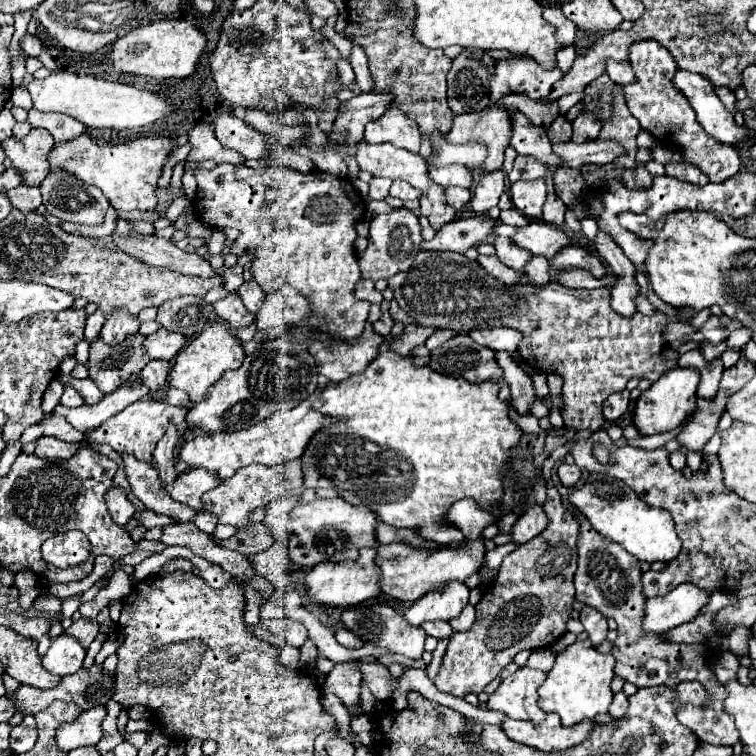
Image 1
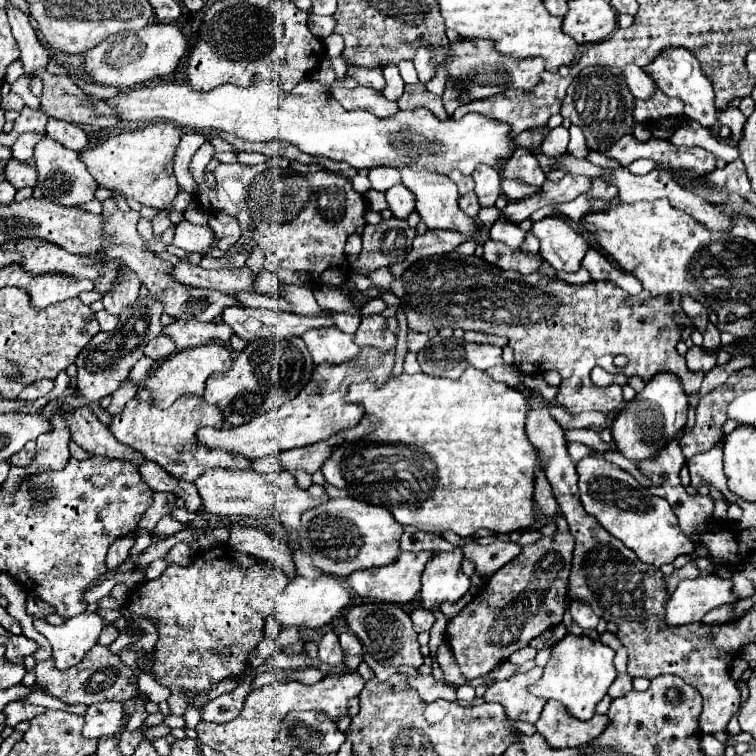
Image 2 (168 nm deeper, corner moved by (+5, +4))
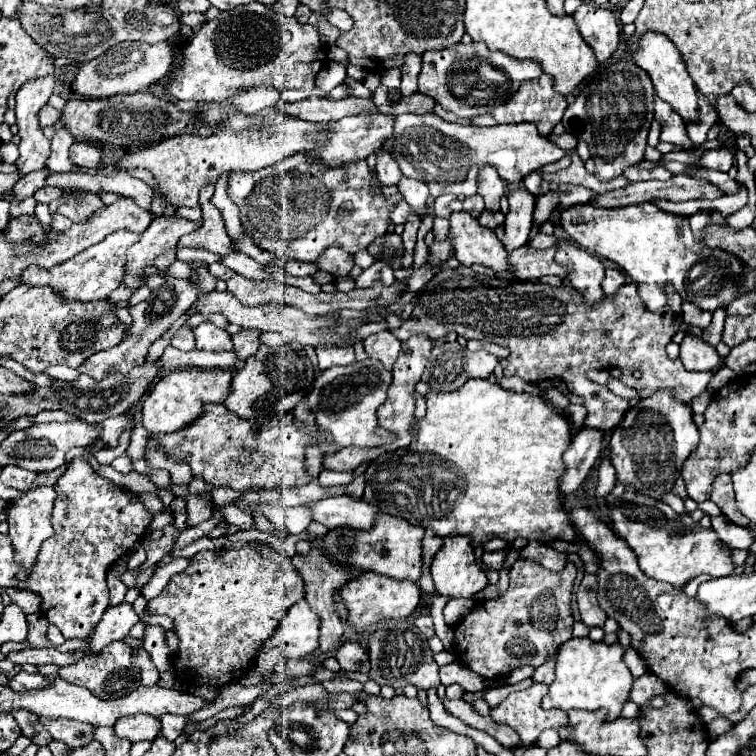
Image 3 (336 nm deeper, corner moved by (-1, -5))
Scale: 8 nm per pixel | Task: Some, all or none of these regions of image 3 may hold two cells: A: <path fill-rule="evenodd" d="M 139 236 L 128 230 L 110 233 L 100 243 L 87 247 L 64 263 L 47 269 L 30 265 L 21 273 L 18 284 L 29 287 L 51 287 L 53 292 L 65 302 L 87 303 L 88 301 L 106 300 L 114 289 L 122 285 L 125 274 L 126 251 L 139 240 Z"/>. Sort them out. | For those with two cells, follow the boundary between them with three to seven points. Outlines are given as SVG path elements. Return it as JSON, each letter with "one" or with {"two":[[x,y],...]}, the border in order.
{"A":"one"}

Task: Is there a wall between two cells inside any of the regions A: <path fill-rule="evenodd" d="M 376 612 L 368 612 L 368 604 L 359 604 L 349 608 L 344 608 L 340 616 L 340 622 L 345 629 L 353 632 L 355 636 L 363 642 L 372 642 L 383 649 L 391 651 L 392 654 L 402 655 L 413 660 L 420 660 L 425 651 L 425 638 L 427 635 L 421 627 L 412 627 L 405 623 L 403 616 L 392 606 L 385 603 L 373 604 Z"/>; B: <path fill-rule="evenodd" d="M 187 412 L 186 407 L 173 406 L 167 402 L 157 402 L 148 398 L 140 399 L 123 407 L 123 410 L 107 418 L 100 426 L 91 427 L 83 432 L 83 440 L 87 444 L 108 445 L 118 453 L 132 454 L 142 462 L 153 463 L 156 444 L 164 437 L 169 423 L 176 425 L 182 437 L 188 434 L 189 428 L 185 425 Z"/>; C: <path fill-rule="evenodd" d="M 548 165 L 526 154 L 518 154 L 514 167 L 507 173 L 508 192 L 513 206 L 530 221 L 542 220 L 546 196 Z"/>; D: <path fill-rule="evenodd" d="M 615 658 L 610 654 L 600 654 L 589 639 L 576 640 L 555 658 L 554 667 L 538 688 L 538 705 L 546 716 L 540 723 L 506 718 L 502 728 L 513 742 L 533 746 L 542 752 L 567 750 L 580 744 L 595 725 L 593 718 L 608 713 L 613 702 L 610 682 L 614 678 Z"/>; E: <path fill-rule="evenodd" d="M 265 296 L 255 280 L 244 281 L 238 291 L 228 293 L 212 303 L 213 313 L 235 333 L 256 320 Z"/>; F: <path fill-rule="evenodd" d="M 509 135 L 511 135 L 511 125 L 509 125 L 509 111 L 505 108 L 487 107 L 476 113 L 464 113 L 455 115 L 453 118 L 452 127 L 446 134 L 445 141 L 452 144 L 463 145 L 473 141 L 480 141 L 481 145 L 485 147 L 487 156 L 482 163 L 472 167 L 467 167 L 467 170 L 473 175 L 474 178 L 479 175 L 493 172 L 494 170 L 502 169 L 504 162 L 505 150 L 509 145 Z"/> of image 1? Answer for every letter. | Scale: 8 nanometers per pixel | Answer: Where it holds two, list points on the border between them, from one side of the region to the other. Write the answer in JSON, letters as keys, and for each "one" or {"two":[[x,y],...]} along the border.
{"A":"one","B":"one","C":{"two":[[544,177],[519,179],[508,184]]},"D":{"two":[[547,713],[554,712],[565,726],[569,726],[584,718],[592,720]]},"E":{"two":[[237,292],[243,305],[256,317]]},"F":"one"}

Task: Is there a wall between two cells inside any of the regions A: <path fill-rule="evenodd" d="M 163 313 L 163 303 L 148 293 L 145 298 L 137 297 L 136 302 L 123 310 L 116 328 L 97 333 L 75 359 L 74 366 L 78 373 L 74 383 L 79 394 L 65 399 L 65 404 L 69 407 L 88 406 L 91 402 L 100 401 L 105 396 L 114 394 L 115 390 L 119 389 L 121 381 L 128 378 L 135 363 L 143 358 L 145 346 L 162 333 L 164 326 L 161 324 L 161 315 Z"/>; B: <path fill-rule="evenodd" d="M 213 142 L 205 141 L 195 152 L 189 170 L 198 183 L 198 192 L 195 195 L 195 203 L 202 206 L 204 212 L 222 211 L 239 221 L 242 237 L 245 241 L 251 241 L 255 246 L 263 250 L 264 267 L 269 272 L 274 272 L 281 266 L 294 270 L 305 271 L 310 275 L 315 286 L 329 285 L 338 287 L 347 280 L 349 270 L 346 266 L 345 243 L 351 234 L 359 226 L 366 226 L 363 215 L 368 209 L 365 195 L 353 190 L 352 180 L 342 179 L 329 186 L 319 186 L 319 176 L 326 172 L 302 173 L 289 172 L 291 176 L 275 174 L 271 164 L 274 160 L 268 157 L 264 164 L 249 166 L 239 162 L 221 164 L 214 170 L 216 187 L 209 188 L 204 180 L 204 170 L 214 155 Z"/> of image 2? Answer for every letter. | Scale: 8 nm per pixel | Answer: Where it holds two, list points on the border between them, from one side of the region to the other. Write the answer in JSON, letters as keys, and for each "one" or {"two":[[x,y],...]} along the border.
{"A":"one","B":"one"}

